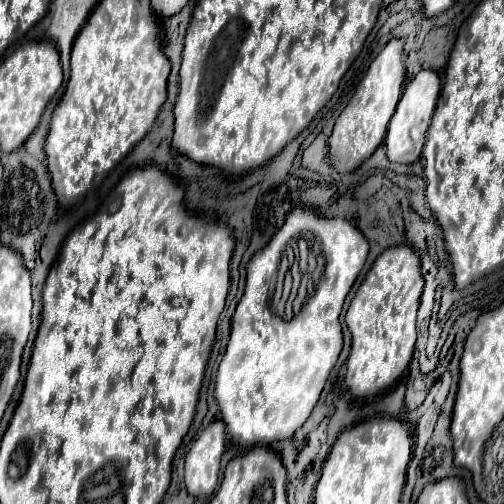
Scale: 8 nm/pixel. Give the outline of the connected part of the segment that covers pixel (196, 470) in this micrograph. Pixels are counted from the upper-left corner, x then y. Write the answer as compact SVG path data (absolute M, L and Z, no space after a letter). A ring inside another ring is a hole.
M216 419L194 441L184 463L184 483L190 495L210 497L218 485L220 457L226 447L226 425Z

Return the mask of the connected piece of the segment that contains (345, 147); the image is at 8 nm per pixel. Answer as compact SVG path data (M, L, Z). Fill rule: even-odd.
M396 37L390 39L384 49L376 55L376 59L370 63L364 79L356 87L356 93L352 95L350 103L344 107L340 117L334 123L334 131L328 139L330 147L330 157L334 159L334 165L340 173L354 171L364 159L368 159L374 149L382 143L386 135L386 127L390 117L394 115L396 103L402 95L404 81L406 81L406 71L404 71L404 39Z

